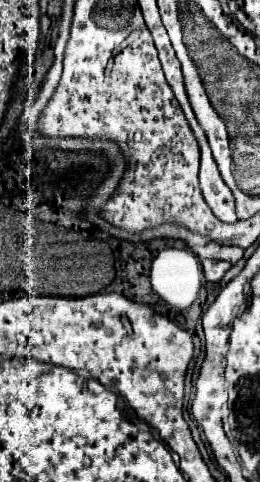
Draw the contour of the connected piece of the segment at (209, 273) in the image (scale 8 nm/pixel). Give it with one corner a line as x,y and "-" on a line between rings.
203,260
203,272
205,272
205,282
219,282
223,278
223,274
231,268
231,264
227,262
219,262
219,260

